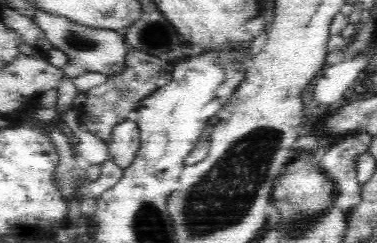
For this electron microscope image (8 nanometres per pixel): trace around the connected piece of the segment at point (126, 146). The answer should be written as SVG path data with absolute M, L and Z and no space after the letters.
M125 119L119 124L115 124L111 138L107 144L110 159L117 162L122 170L131 166L131 162L137 158L140 143L140 130L138 123Z

